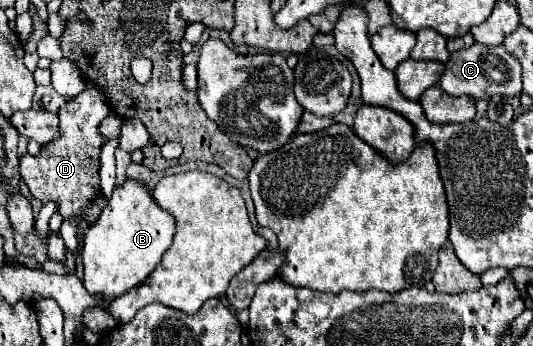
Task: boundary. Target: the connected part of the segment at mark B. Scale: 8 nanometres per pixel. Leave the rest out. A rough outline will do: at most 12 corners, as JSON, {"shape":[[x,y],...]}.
{"shape":[[125,179],[83,239],[83,285],[105,303],[145,281],[175,217]]}

